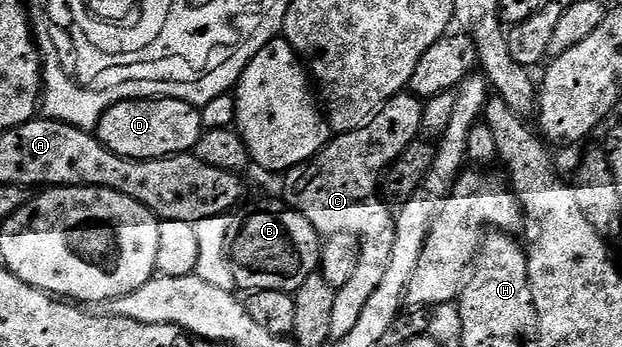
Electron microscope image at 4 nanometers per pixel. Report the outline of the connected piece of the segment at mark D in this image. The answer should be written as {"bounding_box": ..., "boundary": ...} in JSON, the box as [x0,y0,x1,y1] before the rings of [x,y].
{"bounding_box":[99,98,205,160],"boundary":[[[156,98],[153,100],[126,100],[115,104],[99,120],[99,141],[113,150],[113,154],[134,160],[156,160],[162,156],[182,156],[190,153],[205,129],[200,109],[183,100]]]}

